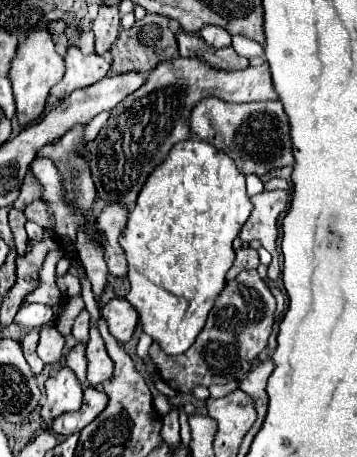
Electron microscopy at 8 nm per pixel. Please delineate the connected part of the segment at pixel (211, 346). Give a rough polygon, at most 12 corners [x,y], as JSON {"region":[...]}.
{"region":[[258,271],[216,299],[196,343],[150,347],[176,391],[242,381],[266,347],[276,299]]}

